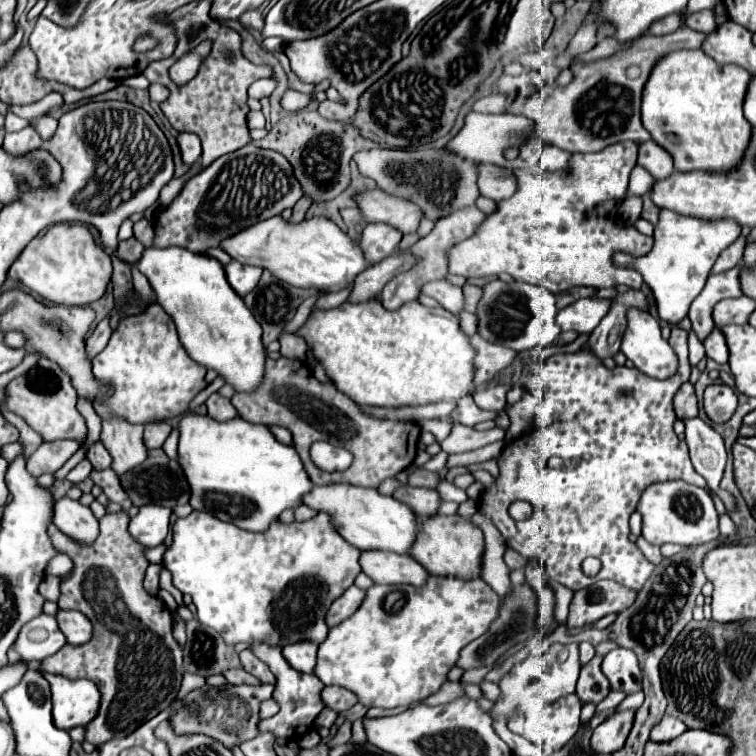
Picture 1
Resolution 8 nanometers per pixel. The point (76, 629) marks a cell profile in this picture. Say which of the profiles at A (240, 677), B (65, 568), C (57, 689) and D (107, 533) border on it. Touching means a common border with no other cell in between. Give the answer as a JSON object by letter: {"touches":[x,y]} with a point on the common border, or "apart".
{"A":"apart","B":"apart","C":"apart","D":{"touches":[90,622]}}

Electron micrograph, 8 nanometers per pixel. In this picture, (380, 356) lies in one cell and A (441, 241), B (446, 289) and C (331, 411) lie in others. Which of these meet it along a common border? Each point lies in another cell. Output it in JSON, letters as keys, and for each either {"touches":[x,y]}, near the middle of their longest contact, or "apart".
{"A":{"touches":[397,308]},"B":{"touches":[446,309]},"C":{"touches":[344,393]}}

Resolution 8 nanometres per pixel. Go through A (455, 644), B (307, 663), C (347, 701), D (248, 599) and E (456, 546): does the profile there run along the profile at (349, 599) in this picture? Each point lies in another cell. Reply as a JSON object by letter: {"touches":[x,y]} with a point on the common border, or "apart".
{"A":{"touches":[352,614]},"B":"apart","C":"apart","D":{"touches":[332,603]},"E":"apart"}

